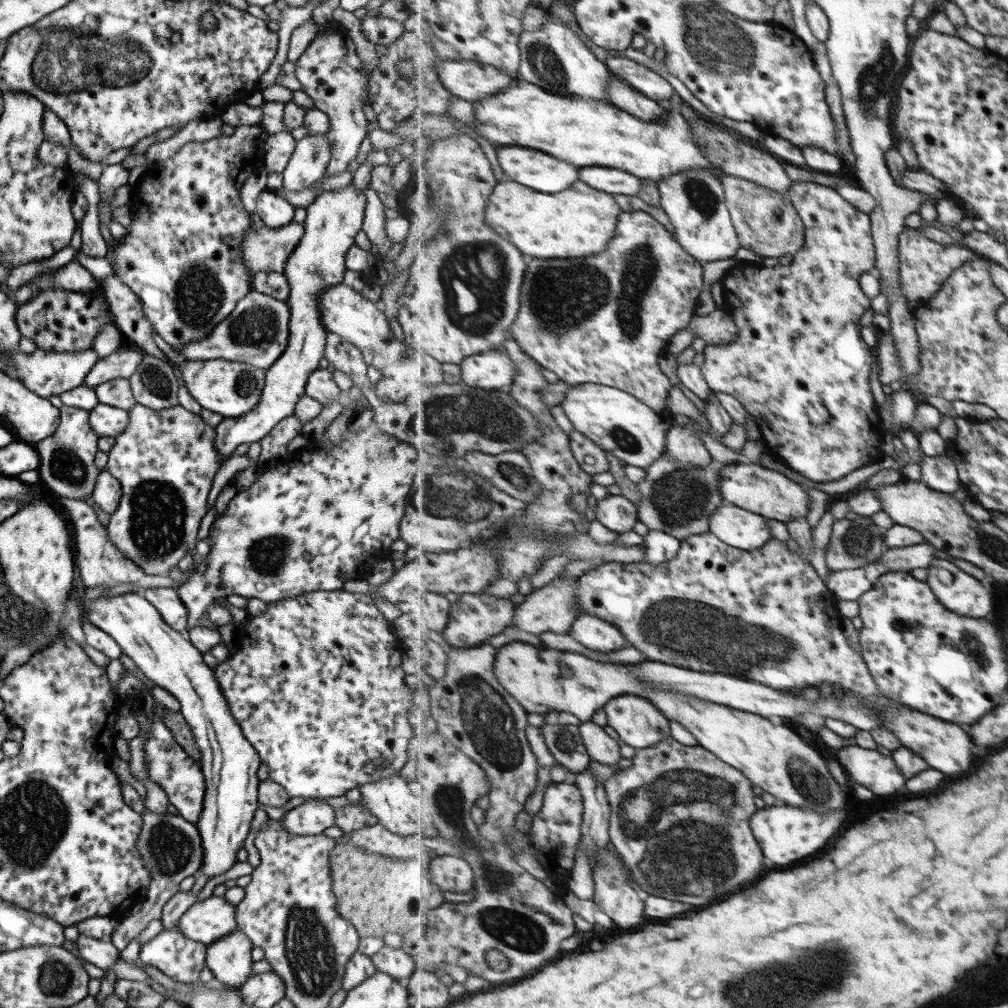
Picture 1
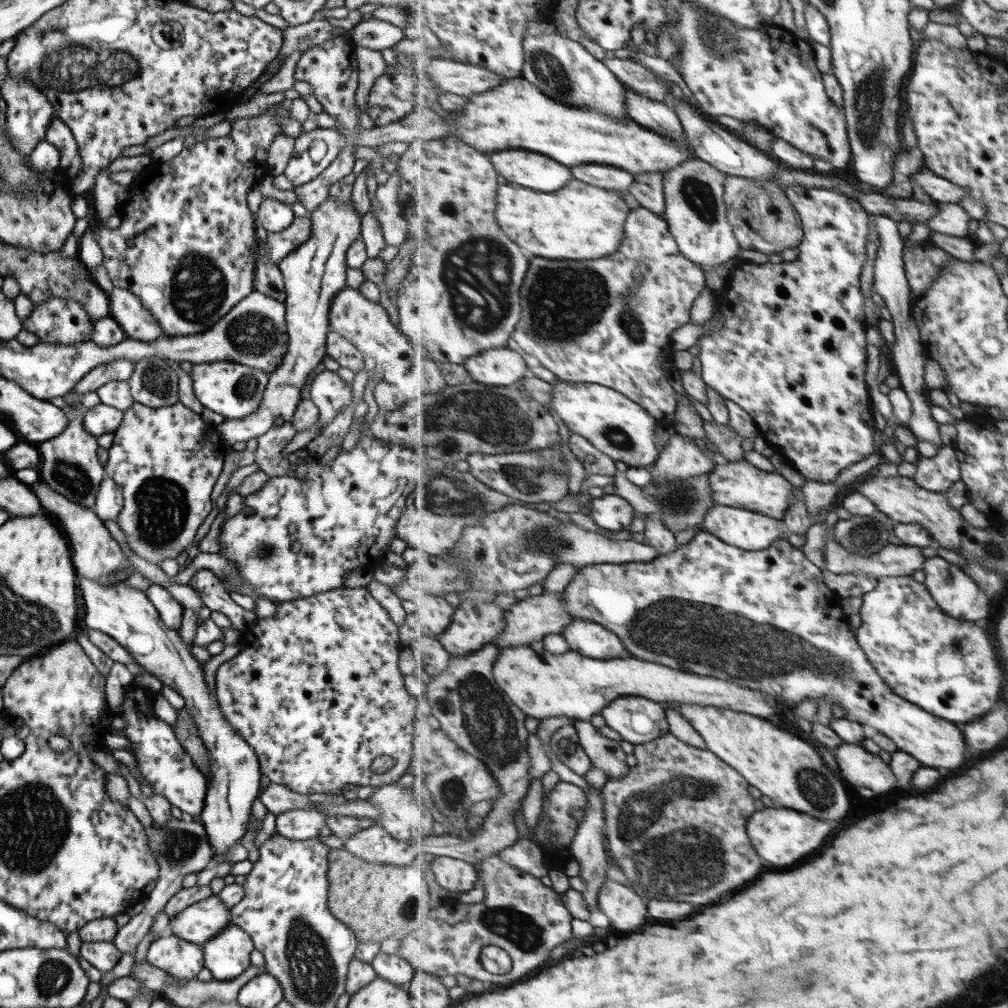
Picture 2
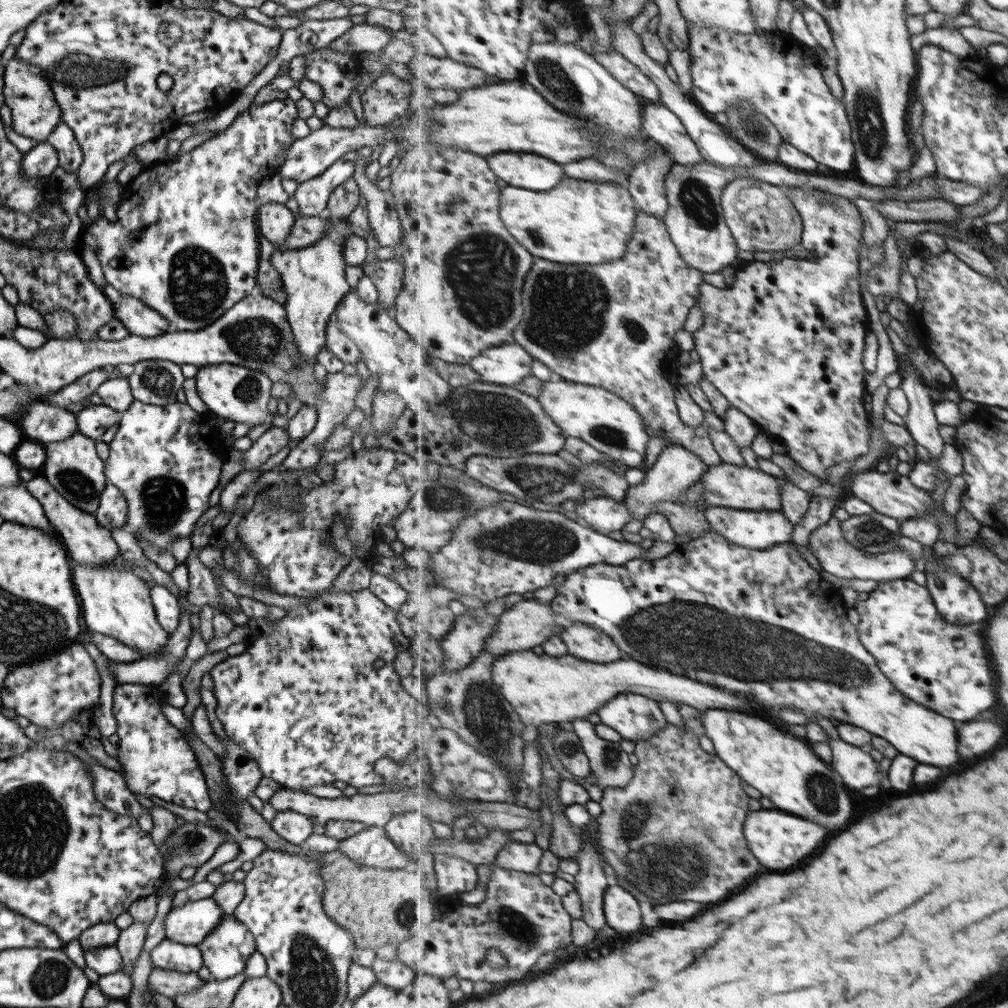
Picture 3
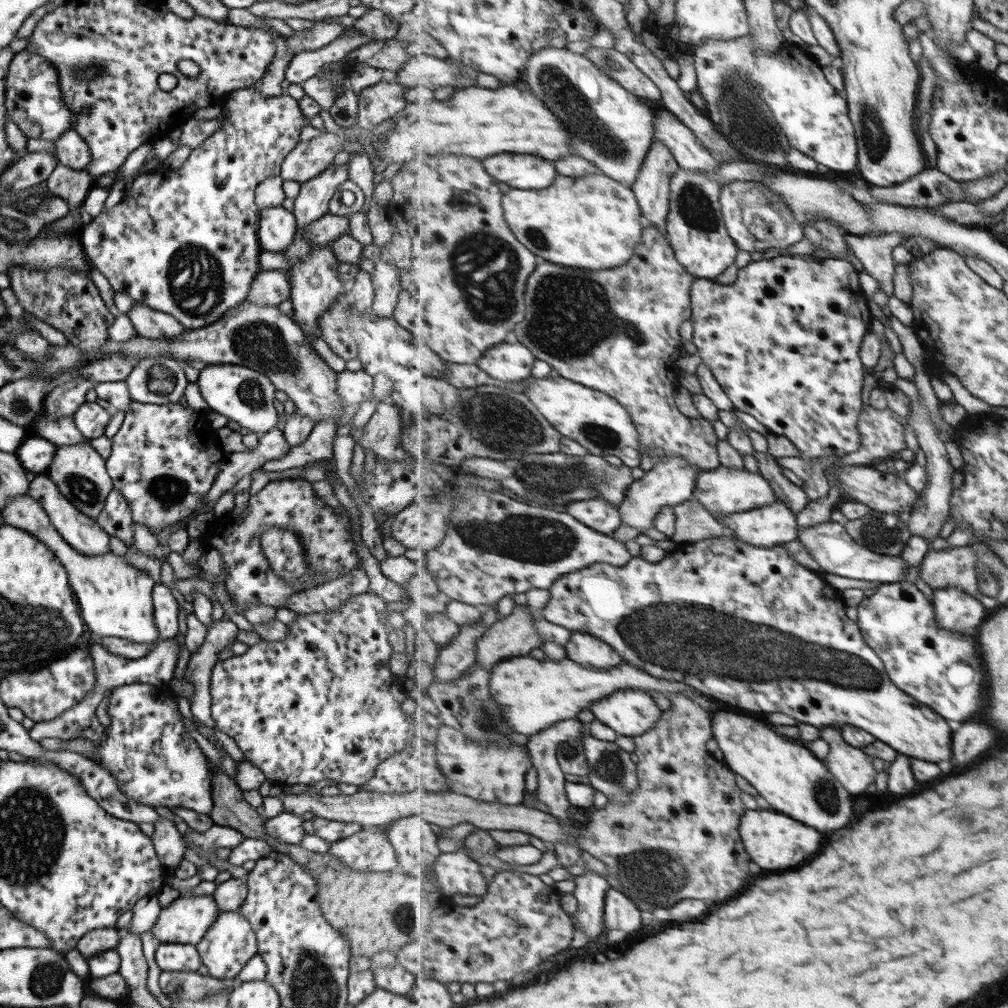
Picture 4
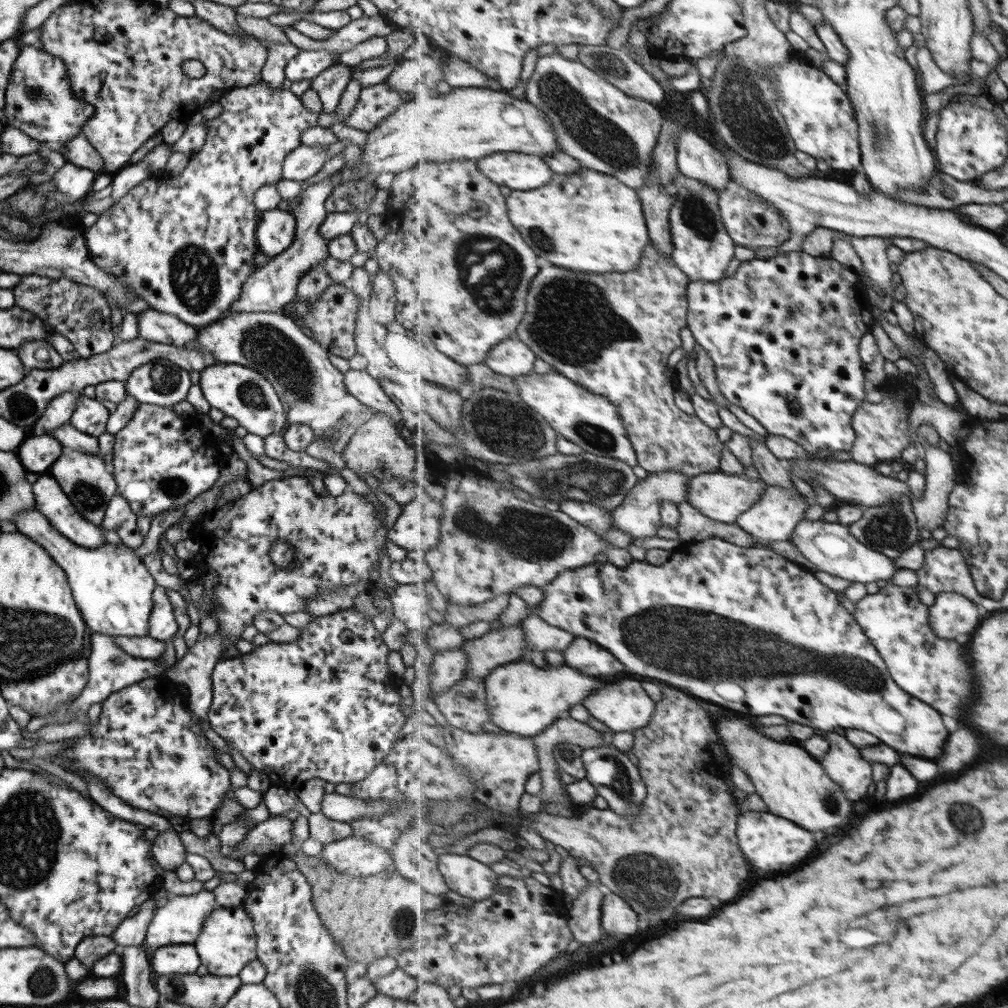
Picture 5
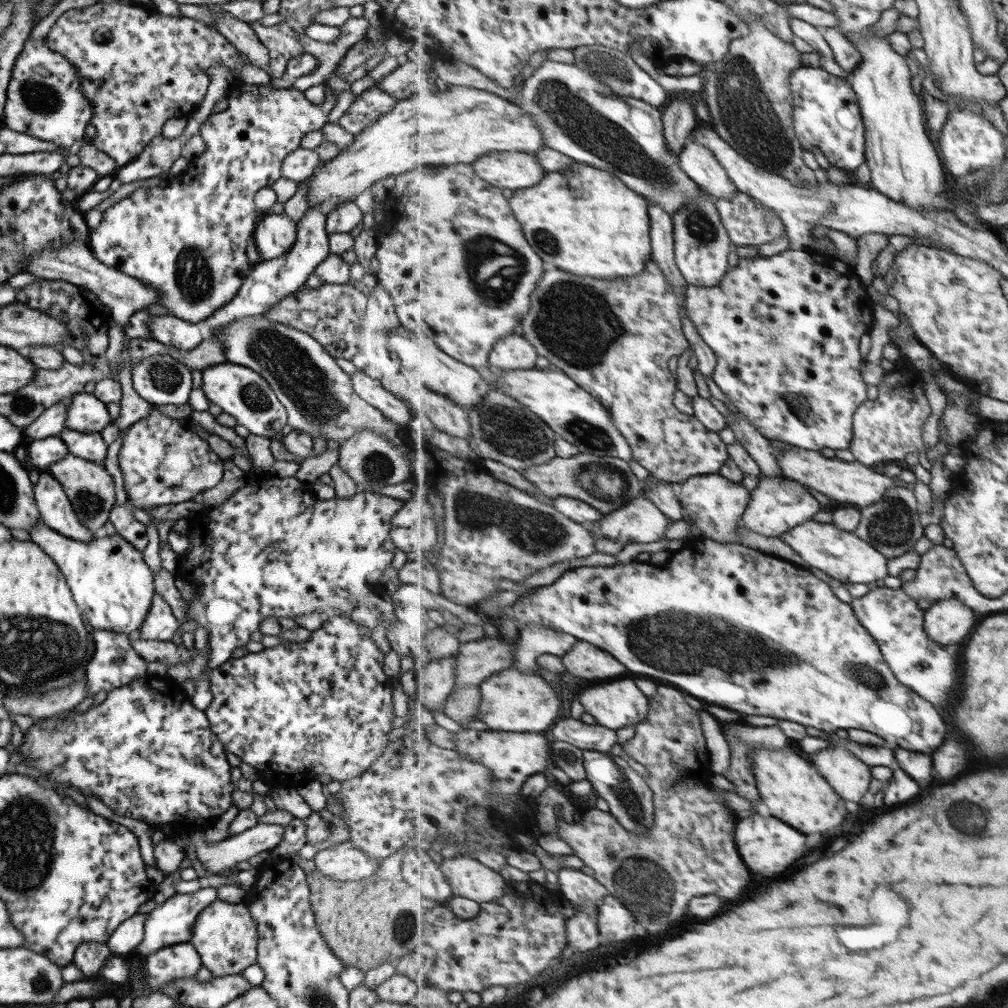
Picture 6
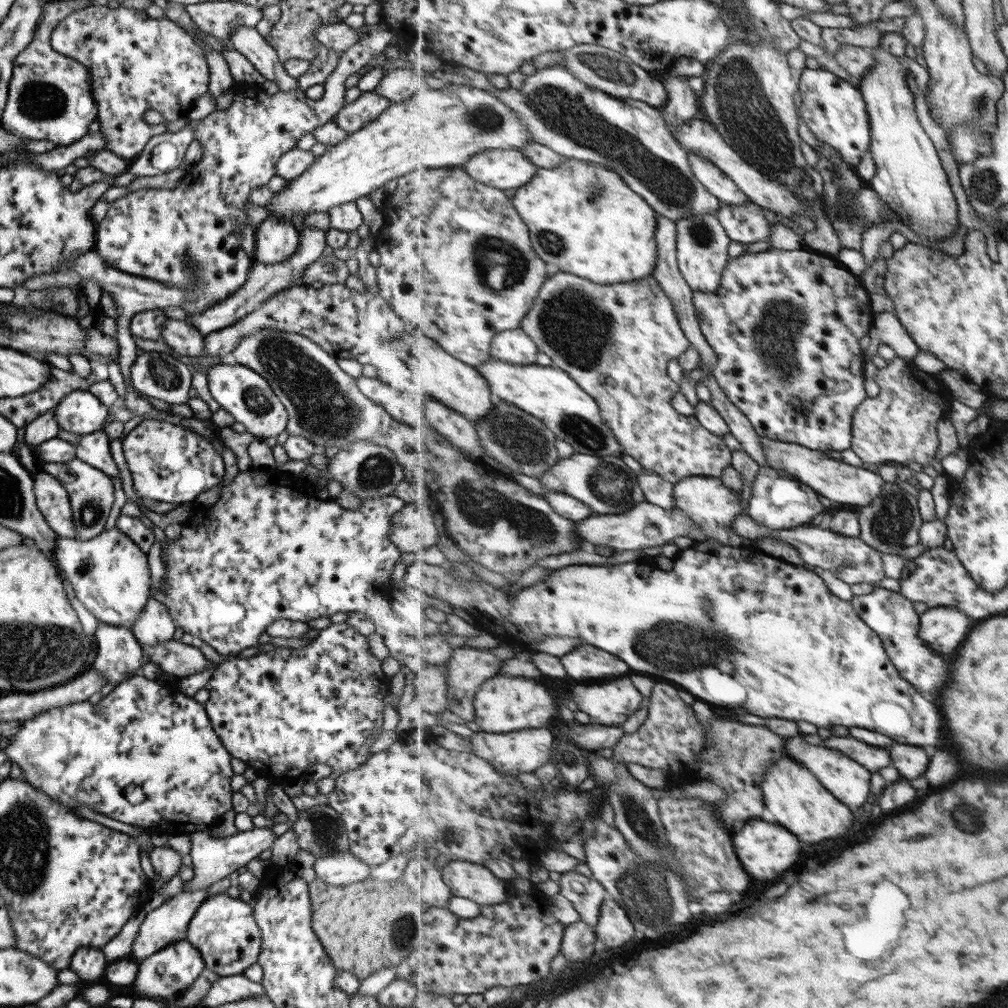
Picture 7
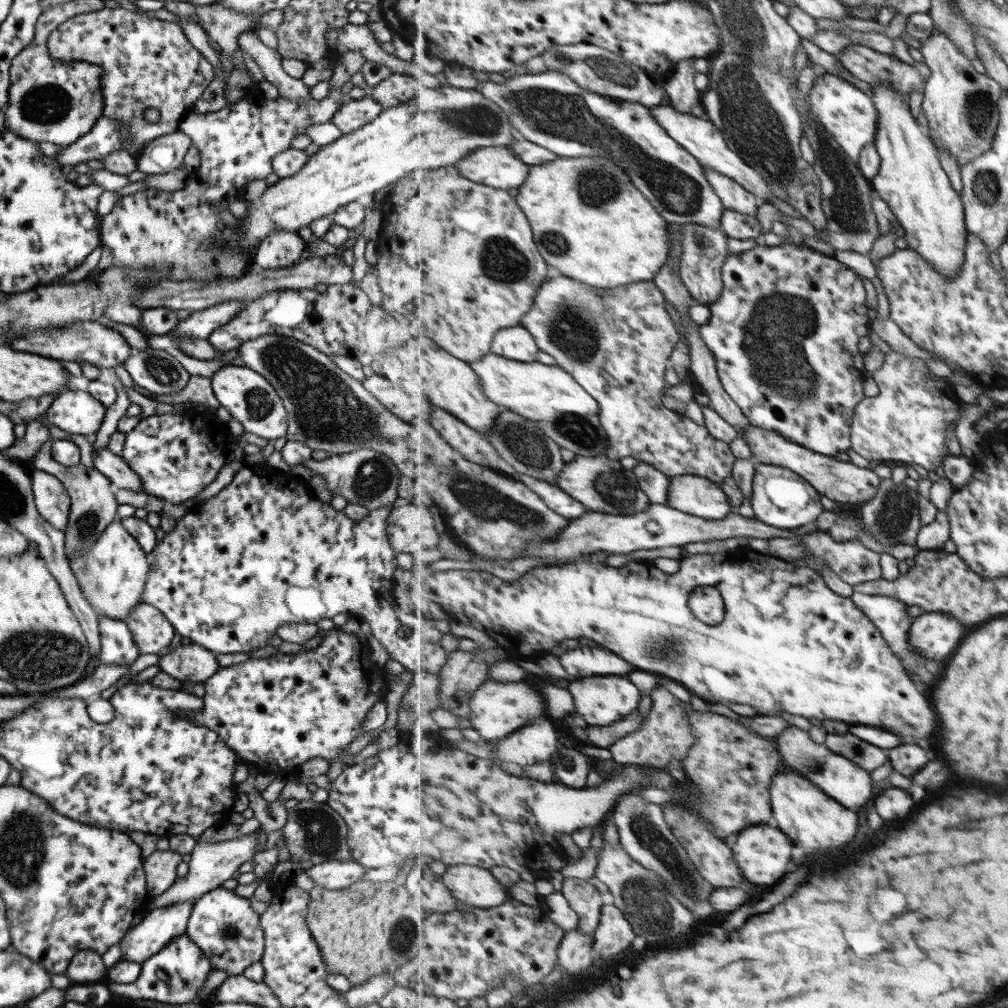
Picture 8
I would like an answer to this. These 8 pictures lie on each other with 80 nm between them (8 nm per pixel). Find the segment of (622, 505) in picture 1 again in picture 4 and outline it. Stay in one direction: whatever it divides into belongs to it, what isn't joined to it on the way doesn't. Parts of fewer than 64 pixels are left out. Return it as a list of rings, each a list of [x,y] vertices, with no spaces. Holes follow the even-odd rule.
[[[605,499],[574,501],[567,505],[567,511],[579,522],[603,534],[614,533],[624,523],[620,507],[607,503]]]

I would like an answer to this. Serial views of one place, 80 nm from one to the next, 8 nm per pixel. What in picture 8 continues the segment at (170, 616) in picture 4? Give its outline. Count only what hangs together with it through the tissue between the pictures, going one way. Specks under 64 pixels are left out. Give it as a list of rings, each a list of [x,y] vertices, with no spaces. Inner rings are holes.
[[[139,603],[127,613],[124,623],[129,629],[138,654],[158,654],[173,642],[174,628],[154,606]]]

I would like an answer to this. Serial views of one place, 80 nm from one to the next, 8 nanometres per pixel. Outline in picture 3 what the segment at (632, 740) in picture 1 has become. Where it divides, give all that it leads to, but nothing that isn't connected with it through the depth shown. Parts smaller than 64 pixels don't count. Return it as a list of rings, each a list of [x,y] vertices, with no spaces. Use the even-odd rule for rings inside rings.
[[[619,694],[598,712],[603,725],[614,729],[622,739],[645,741],[653,738],[668,723],[659,702],[641,694]]]

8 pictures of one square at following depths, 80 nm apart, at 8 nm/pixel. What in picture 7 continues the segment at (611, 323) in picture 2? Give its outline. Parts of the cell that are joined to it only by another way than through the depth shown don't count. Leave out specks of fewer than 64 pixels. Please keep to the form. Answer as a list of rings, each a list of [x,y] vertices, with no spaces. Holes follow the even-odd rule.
[[[561,272],[561,274],[549,278],[549,280],[543,284],[541,294],[539,294],[538,298],[534,301],[534,308],[527,314],[521,327],[537,343],[538,350],[552,360],[553,366],[559,366],[562,370],[567,371],[571,375],[571,378],[574,378],[579,383],[579,386],[582,386],[583,390],[586,390],[599,403],[603,420],[613,431],[616,438],[618,438],[622,450],[637,460],[643,467],[658,472],[665,480],[676,485],[685,477],[711,476],[721,478],[724,470],[732,466],[733,453],[729,450],[729,446],[723,442],[723,437],[707,430],[707,427],[703,426],[702,422],[695,415],[687,416],[679,414],[671,404],[671,399],[679,392],[679,383],[670,377],[668,367],[675,358],[681,356],[685,350],[693,347],[693,344],[690,338],[687,338],[686,332],[682,329],[678,315],[674,309],[674,302],[667,297],[666,292],[663,291],[663,287],[659,285],[659,281],[655,279],[654,274],[651,274],[651,277],[631,281],[629,283],[599,286],[599,284],[593,284],[593,282],[583,280],[583,278],[579,278],[579,276]]]

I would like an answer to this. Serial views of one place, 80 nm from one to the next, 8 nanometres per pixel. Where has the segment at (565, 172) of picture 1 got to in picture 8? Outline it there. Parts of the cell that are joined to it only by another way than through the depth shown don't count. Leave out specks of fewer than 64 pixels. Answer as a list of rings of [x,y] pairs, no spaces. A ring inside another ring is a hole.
[[[508,147],[476,150],[455,166],[473,182],[503,190],[518,189],[530,176],[530,165]]]

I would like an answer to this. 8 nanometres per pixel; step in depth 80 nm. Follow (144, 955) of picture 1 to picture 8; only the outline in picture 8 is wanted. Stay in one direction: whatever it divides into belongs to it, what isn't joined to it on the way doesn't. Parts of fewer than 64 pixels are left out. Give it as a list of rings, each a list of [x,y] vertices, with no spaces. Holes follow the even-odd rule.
[[[183,933],[169,941],[159,952],[152,954],[140,964],[139,976],[126,986],[105,981],[107,990],[116,994],[119,999],[124,998],[132,1002],[185,1004],[196,1000],[203,982],[211,972],[212,966],[202,950]]]

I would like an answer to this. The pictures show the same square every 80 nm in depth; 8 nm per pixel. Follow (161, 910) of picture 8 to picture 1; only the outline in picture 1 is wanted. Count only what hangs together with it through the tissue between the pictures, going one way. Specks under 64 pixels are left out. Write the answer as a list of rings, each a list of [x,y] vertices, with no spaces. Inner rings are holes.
[[[211,895],[195,901],[177,921],[175,928],[191,940],[208,945],[236,928],[235,907],[224,897]]]

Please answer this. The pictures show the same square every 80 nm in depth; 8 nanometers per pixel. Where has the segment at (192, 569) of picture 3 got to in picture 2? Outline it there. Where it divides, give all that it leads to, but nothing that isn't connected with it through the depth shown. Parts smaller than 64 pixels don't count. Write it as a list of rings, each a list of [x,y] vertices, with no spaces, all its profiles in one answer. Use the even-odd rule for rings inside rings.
[[[198,569],[188,585],[198,592],[202,606],[225,615],[231,626],[240,632],[257,619],[253,611],[243,610],[229,598],[229,592],[224,589],[222,582],[208,569]]]

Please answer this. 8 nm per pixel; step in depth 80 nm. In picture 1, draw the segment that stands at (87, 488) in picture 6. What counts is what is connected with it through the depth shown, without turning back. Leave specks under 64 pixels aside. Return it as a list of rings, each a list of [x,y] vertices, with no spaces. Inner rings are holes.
[[[61,405],[58,408],[59,424],[51,436],[34,443],[35,450],[39,454],[39,480],[53,490],[57,497],[73,498],[77,501],[85,501],[93,493],[93,487],[97,475],[101,470],[93,465],[93,458],[98,448],[96,442],[98,436],[88,425],[88,411],[81,408]]]

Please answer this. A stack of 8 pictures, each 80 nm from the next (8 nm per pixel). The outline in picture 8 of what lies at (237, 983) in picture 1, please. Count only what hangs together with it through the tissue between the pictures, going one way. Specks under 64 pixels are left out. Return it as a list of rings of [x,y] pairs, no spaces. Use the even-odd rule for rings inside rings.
[[[223,887],[214,888],[193,902],[184,933],[208,958],[211,970],[221,970],[227,976],[242,975],[243,970],[263,954],[264,936],[258,914],[251,909],[248,898]]]

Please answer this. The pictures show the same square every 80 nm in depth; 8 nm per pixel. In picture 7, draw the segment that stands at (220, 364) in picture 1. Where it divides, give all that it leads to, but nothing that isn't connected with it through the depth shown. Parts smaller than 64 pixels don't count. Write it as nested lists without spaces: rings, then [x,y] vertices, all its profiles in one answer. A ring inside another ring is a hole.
[[[222,362],[205,371],[207,388],[211,398],[231,414],[234,422],[240,422],[245,430],[261,439],[277,436],[286,427],[287,413],[268,382],[254,370],[232,363]]]

